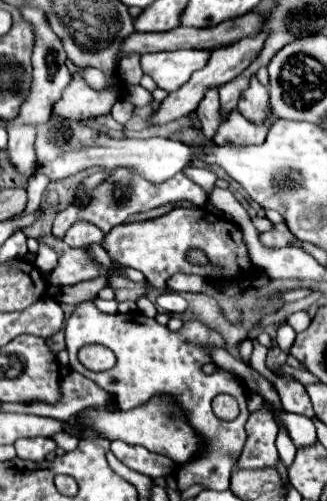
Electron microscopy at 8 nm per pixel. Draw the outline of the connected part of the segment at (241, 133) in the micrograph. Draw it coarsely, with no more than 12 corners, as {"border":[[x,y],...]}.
{"border":[[238,110],[220,124],[214,144],[262,144],[268,124],[252,124]]}

